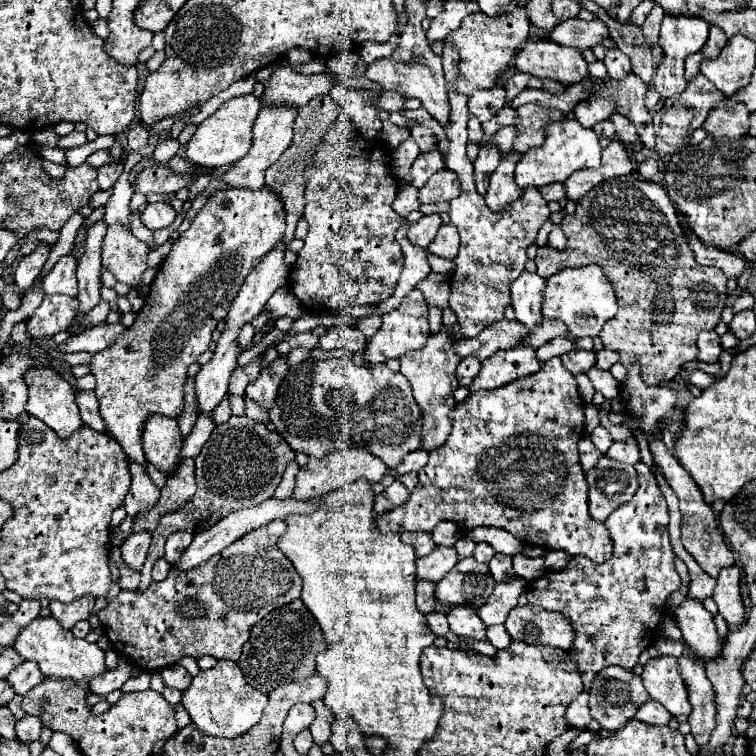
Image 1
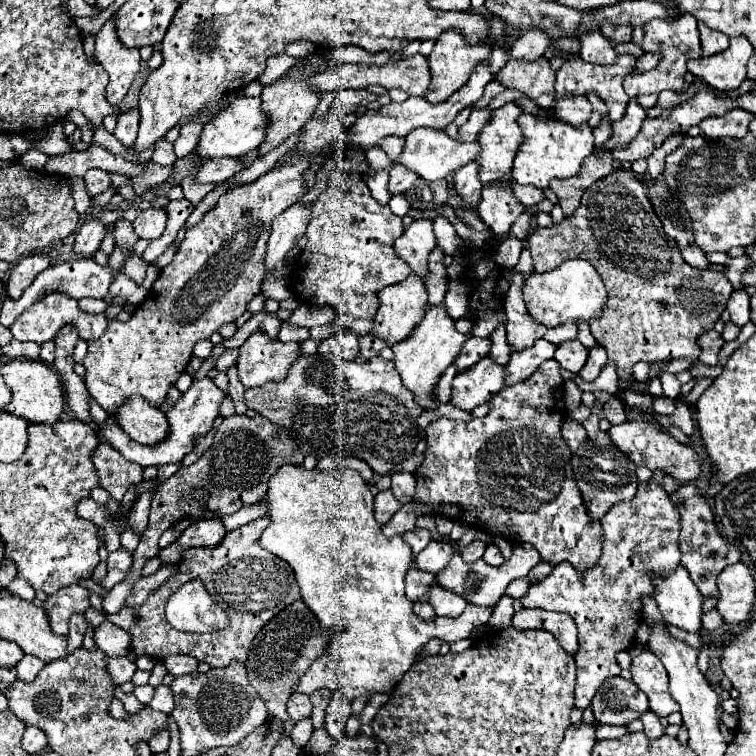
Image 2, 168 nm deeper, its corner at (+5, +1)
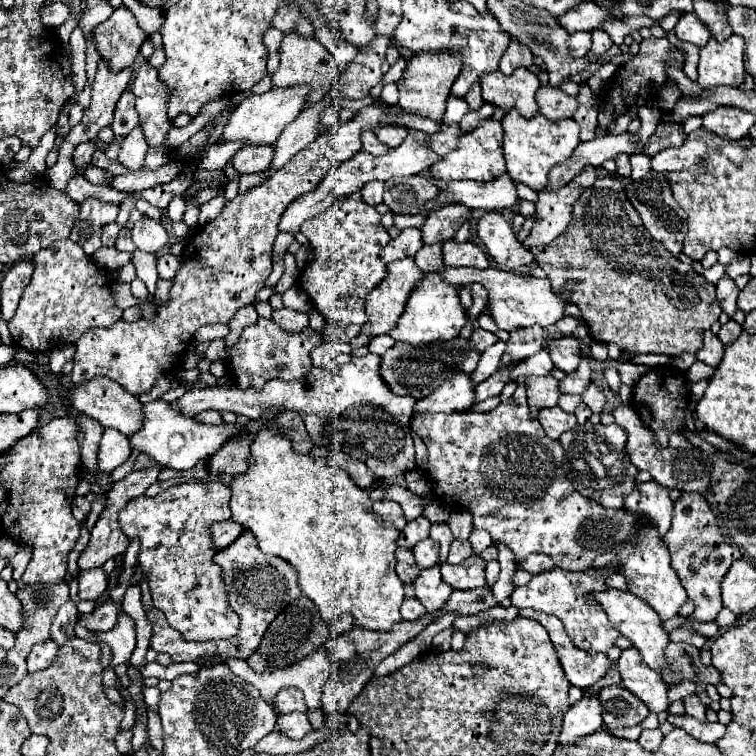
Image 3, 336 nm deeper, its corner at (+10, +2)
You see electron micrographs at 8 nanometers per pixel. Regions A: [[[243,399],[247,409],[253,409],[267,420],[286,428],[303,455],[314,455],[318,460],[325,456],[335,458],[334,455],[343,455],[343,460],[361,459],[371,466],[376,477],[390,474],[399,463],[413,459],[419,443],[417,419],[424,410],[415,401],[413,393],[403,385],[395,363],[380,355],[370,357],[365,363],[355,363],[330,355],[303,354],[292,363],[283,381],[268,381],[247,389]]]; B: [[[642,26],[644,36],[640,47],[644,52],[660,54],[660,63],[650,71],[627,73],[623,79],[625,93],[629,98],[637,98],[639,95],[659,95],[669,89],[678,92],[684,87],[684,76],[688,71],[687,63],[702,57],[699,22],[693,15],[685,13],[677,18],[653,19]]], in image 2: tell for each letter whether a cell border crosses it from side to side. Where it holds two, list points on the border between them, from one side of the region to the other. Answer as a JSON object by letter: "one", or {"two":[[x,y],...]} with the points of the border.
{"A":"one","B":"one"}

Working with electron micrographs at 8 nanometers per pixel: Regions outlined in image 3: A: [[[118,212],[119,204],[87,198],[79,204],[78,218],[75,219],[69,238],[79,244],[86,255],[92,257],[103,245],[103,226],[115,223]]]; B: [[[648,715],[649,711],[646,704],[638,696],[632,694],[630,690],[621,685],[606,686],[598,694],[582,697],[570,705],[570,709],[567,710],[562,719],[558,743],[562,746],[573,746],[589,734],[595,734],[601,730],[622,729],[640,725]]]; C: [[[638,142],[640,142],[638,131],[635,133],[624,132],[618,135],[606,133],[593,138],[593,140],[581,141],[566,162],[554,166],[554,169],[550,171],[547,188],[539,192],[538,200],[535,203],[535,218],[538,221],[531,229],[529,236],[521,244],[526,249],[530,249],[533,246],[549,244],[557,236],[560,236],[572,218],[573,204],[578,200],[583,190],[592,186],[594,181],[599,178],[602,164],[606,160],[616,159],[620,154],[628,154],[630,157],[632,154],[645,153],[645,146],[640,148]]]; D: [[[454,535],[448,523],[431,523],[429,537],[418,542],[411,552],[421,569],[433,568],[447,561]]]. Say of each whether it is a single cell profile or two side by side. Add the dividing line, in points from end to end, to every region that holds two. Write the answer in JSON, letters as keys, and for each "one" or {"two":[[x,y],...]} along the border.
{"A":"one","B":{"two":[[597,694],[601,712],[604,729]]},"C":{"two":[[599,169],[590,164],[586,165],[576,176],[560,187],[544,189]]},"D":{"two":[[428,537],[439,545],[439,562]]}}

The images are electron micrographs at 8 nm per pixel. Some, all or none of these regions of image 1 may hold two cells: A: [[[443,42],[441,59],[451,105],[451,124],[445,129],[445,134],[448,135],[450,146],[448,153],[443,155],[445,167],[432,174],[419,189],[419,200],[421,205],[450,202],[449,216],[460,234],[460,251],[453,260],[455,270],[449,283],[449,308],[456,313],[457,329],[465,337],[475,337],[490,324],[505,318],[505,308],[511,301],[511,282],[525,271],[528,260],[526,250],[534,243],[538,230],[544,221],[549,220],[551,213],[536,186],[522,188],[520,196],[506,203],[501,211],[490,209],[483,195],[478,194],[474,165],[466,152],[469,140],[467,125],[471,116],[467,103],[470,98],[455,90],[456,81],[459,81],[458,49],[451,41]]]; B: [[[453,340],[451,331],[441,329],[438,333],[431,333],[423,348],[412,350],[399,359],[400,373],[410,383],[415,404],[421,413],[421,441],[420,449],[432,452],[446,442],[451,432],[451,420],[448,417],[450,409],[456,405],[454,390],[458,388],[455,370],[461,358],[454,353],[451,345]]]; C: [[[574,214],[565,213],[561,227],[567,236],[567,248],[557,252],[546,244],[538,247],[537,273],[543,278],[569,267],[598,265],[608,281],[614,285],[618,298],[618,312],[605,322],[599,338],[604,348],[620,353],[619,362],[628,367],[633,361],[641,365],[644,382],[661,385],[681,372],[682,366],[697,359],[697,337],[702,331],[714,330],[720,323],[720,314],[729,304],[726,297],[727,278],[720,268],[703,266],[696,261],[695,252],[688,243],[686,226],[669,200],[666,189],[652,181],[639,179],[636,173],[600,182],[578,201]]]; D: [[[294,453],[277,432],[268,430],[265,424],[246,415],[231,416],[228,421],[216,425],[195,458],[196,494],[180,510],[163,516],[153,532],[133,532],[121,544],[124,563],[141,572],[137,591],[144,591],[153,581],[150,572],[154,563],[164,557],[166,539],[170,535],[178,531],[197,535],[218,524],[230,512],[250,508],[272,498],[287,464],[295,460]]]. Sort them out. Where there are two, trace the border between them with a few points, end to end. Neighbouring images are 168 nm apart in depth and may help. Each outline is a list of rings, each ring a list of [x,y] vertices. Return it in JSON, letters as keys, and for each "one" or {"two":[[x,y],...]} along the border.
{"A":{"two":[[445,167],[453,171],[460,185],[459,194],[450,202]]},"B":"one","C":"one","D":{"two":[[152,532],[147,554],[140,570]]}}

